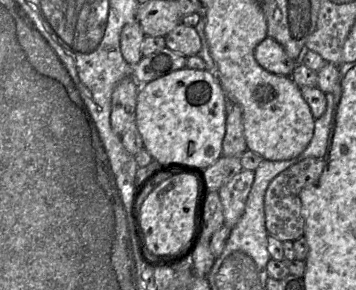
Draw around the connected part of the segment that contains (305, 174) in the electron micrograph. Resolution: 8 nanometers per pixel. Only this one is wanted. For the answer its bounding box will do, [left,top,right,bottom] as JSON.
[265,157,324,242]

